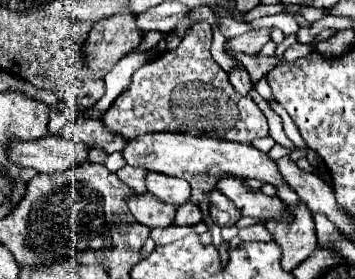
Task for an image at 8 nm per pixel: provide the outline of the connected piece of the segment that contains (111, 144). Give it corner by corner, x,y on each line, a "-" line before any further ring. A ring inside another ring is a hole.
82,115
82,117
72,119
72,121
64,127
64,137
66,137
66,139
82,139
86,145
96,147
96,149
102,149
102,151
106,151
106,153
118,151
118,149
122,149
122,147
128,143
128,139
124,139
124,137
118,135
118,133
112,133
112,131
104,125
102,115
100,115
100,117

